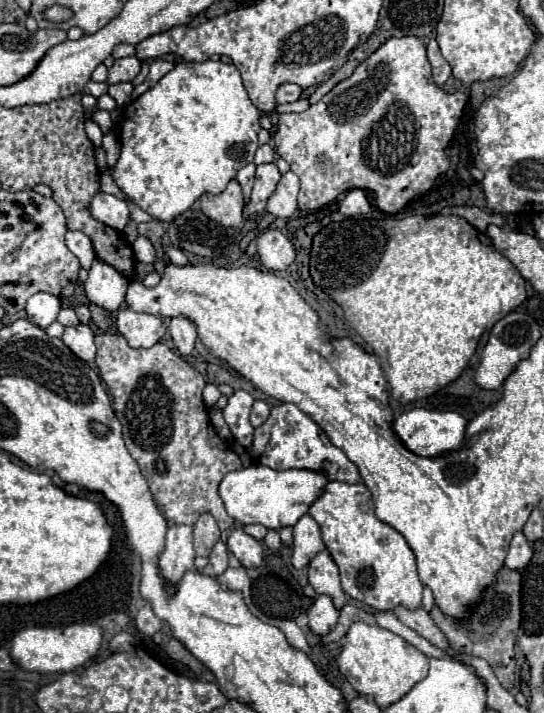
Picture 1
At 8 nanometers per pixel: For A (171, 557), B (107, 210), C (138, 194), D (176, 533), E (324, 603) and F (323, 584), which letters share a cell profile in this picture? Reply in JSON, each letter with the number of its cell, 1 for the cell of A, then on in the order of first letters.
{"A":1,"B":2,"C":3,"D":1,"E":4,"F":5}

